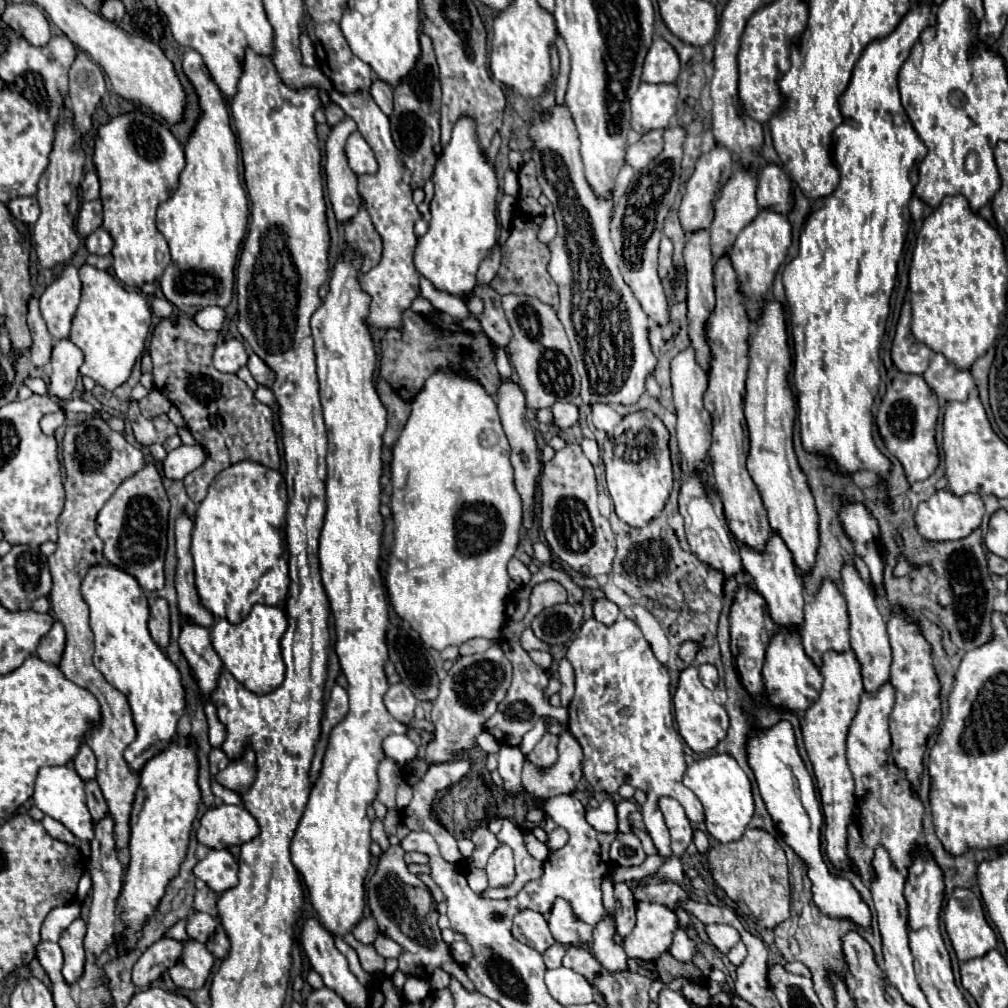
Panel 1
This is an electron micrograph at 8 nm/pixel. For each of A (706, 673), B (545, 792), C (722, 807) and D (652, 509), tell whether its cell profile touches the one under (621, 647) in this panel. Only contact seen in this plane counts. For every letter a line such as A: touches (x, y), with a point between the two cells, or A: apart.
A: apart
B: touches (580, 747)
C: touches (692, 792)
D: apart

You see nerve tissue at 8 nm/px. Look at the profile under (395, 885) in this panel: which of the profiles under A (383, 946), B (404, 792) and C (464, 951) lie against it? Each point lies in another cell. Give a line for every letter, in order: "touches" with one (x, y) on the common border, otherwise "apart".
A: touches (394, 941)
B: apart
C: touches (454, 958)

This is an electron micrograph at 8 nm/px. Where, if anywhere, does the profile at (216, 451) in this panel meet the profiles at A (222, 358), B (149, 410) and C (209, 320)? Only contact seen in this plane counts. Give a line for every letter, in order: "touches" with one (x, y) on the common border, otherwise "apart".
A: touches (214, 365)
B: touches (164, 395)
C: touches (203, 327)

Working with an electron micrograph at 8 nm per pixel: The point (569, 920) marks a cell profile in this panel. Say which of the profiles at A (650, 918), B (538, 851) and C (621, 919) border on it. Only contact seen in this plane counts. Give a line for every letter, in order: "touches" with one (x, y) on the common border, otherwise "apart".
A: apart
B: apart
C: apart

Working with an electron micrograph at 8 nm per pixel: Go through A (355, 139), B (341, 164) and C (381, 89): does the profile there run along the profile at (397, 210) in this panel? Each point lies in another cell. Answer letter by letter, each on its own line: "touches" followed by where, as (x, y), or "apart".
A: touches (372, 151)
B: touches (354, 121)
C: touches (376, 104)

